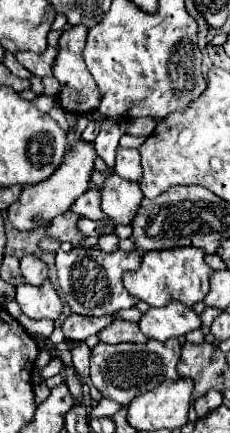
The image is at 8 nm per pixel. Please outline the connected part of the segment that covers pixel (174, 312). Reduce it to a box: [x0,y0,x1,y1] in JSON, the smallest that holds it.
[139,301,201,341]

